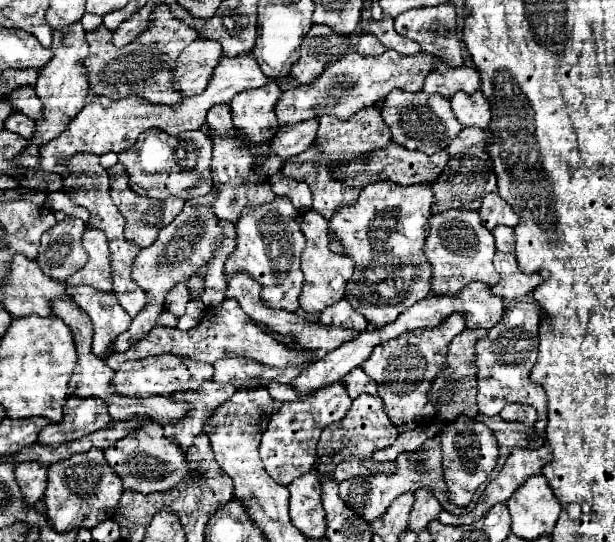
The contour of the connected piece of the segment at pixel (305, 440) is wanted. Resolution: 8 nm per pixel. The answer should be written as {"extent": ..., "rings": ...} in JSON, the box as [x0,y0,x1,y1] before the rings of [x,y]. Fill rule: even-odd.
{"extent":[261,382,351,484],"rings":[[[341,382],[317,390],[309,398],[281,404],[281,408],[271,416],[265,436],[261,440],[261,460],[265,464],[265,470],[275,476],[281,484],[291,484],[295,478],[309,472],[313,468],[313,460],[317,458],[317,436],[323,428],[327,428],[327,424],[339,422],[347,414],[349,406],[351,400],[349,396],[345,396]]]}

